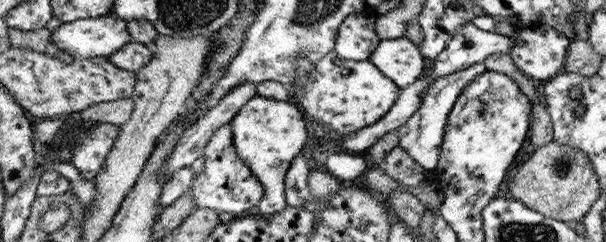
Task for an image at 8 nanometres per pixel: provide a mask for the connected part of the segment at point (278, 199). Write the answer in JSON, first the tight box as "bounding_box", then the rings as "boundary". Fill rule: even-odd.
{"bounding_box":[232,96,307,217],"boundary":[[[256,96],[251,98],[247,104],[245,104],[240,112],[232,119],[234,144],[237,149],[237,156],[243,164],[252,172],[252,174],[262,183],[264,186],[264,196],[260,199],[260,203],[254,212],[259,215],[267,217],[269,214],[280,212],[287,201],[285,201],[285,173],[287,169],[291,167],[291,161],[295,159],[295,155],[305,147],[307,143],[307,125],[305,125],[305,119],[303,119],[303,113],[295,107],[295,103],[285,103],[285,101],[276,101],[272,98],[263,98]]]}

